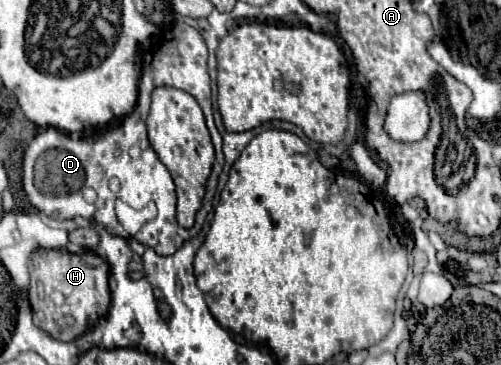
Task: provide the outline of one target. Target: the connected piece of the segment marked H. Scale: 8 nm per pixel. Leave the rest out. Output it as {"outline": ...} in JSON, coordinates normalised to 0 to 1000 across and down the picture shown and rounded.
{"outline":[[[72,685],[60,729],[60,833],[68,888],[104,926],[136,937],[164,921],[220,844],[216,718],[184,690],[124,696],[116,685]]]}

